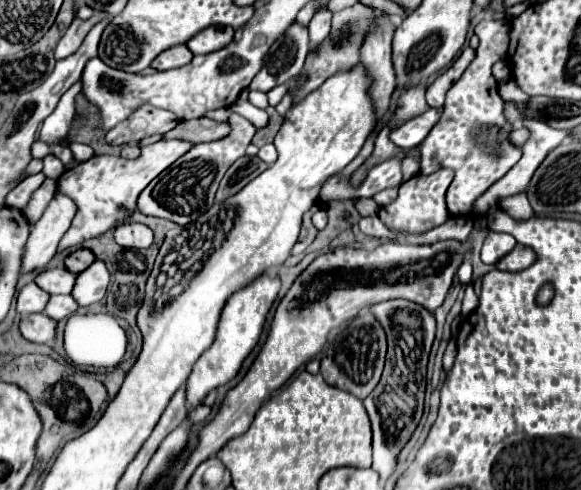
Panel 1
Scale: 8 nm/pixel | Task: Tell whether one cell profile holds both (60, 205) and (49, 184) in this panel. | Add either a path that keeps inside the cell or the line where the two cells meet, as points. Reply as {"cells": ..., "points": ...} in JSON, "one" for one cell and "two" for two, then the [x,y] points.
{"cells":"two","points":[[31,226],[34,226],[40,220],[48,203],[54,198],[57,191]]}

